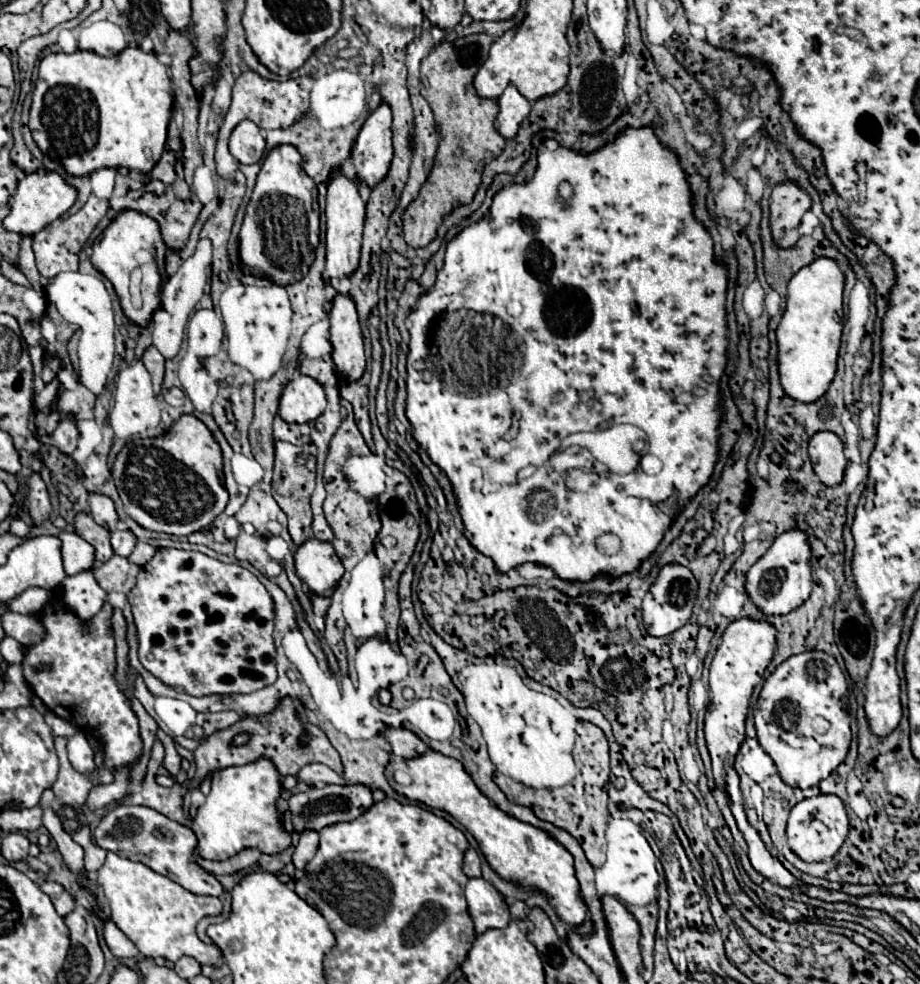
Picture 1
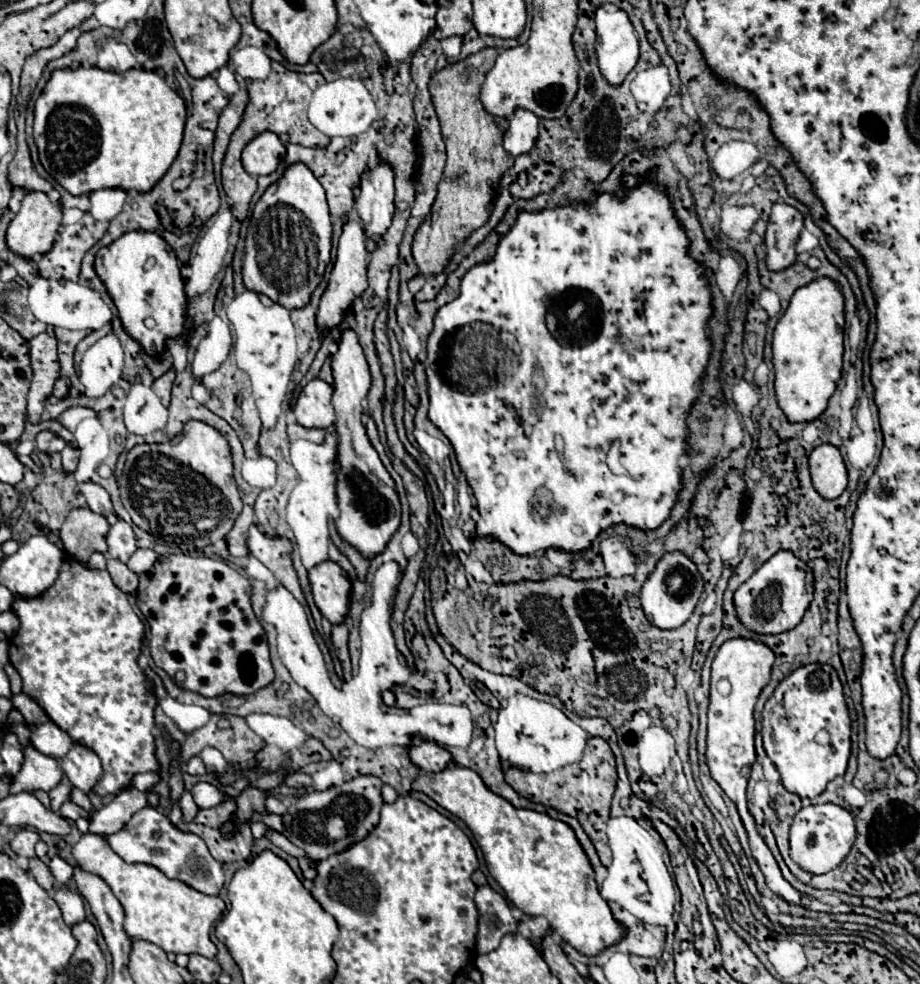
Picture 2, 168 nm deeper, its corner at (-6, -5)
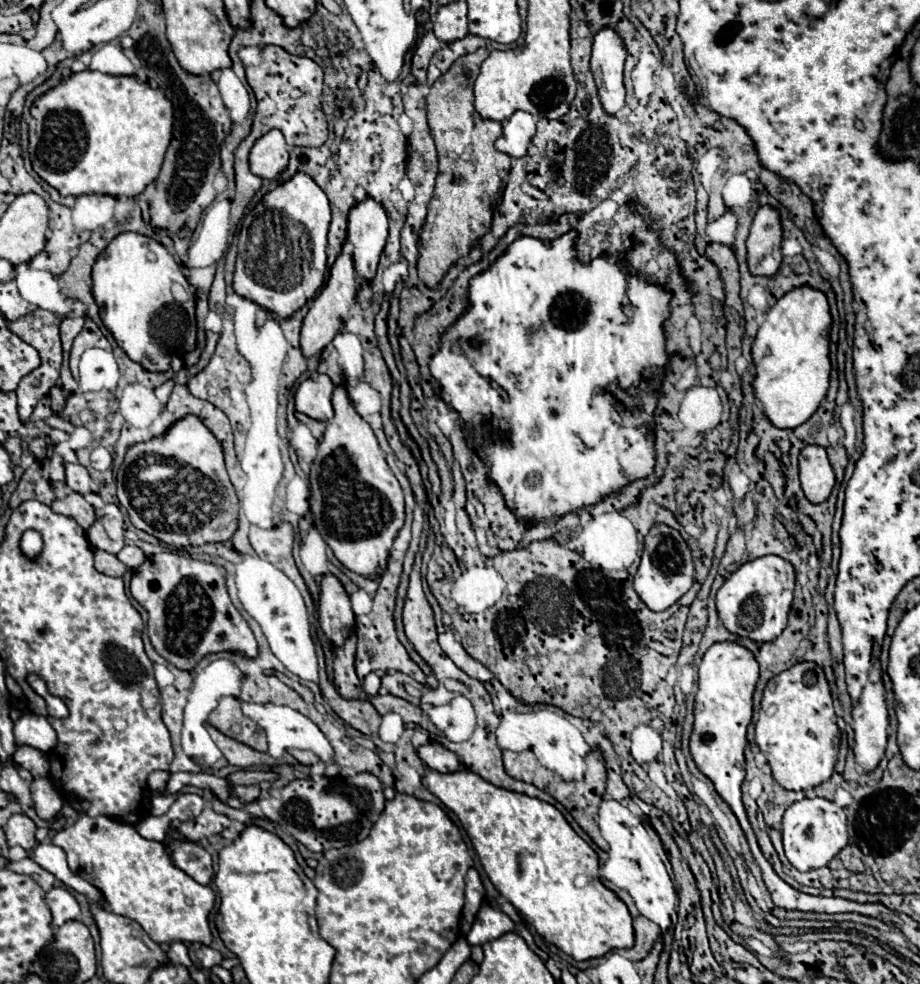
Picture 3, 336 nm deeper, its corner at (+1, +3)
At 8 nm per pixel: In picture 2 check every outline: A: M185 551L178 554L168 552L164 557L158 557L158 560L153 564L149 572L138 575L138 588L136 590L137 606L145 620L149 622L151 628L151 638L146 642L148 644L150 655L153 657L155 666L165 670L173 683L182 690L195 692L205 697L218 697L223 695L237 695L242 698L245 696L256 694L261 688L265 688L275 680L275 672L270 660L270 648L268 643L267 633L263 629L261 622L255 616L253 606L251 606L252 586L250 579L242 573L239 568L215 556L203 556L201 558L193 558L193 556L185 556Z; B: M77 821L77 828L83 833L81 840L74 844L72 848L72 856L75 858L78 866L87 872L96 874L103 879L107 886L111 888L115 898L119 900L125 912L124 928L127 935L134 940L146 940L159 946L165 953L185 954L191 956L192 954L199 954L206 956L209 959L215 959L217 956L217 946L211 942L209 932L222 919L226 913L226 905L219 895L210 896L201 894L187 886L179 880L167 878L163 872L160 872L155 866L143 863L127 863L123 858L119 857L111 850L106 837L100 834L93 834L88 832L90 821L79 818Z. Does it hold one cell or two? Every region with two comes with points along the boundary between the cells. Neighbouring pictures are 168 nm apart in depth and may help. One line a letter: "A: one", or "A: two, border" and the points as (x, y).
A: one
B: one

